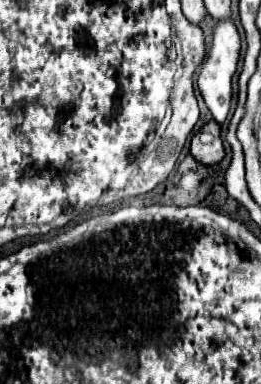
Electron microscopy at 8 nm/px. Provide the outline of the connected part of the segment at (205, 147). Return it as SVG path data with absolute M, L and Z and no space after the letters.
M209 121L199 133L195 133L195 137L191 139L191 155L205 167L217 165L225 157L221 127L215 121Z

